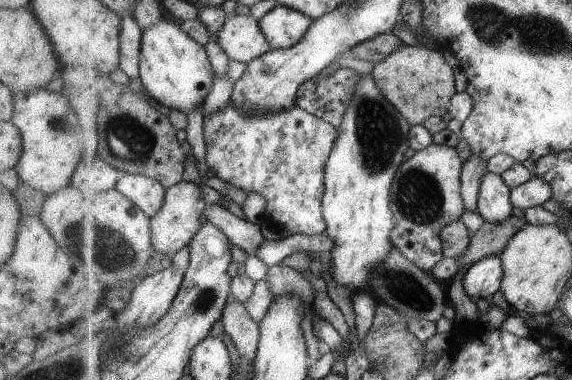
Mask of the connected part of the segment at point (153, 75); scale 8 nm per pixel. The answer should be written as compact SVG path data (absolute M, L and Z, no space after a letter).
M160 19L143 32L140 67L144 90L168 108L178 109L187 115L203 105L217 74L205 46L168 19Z

